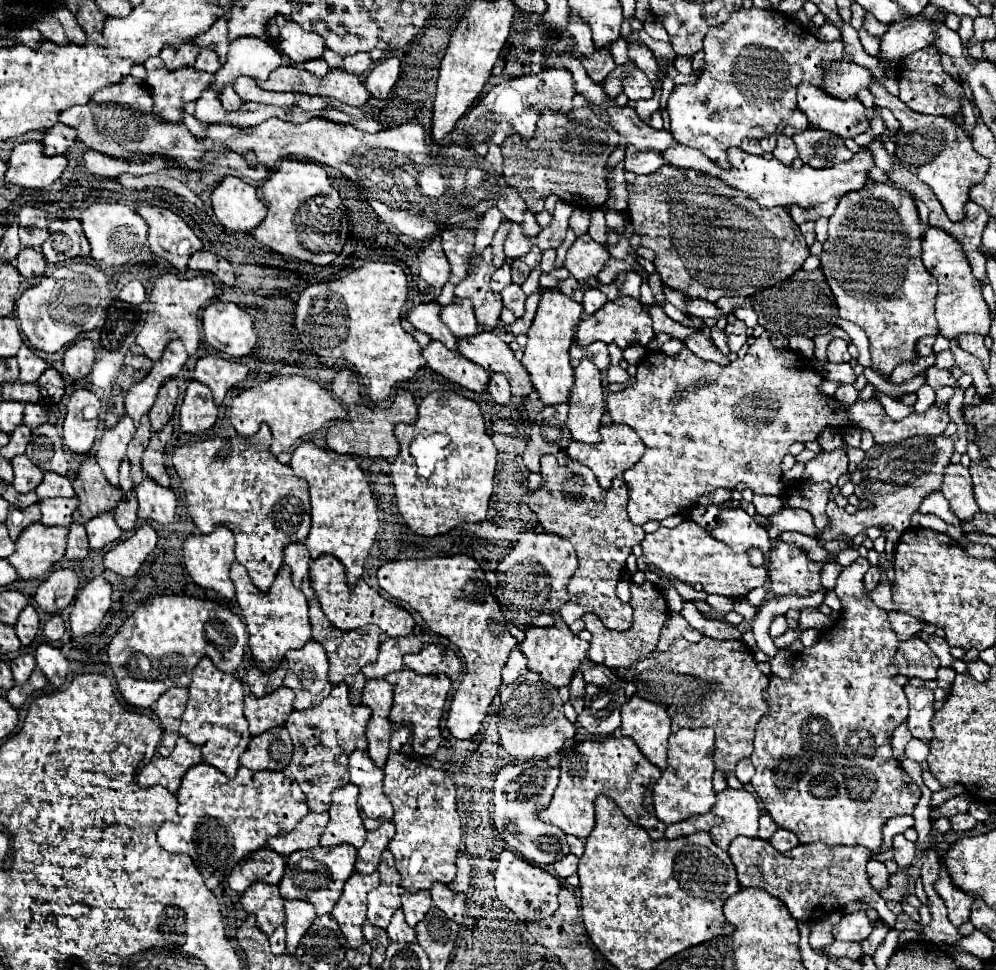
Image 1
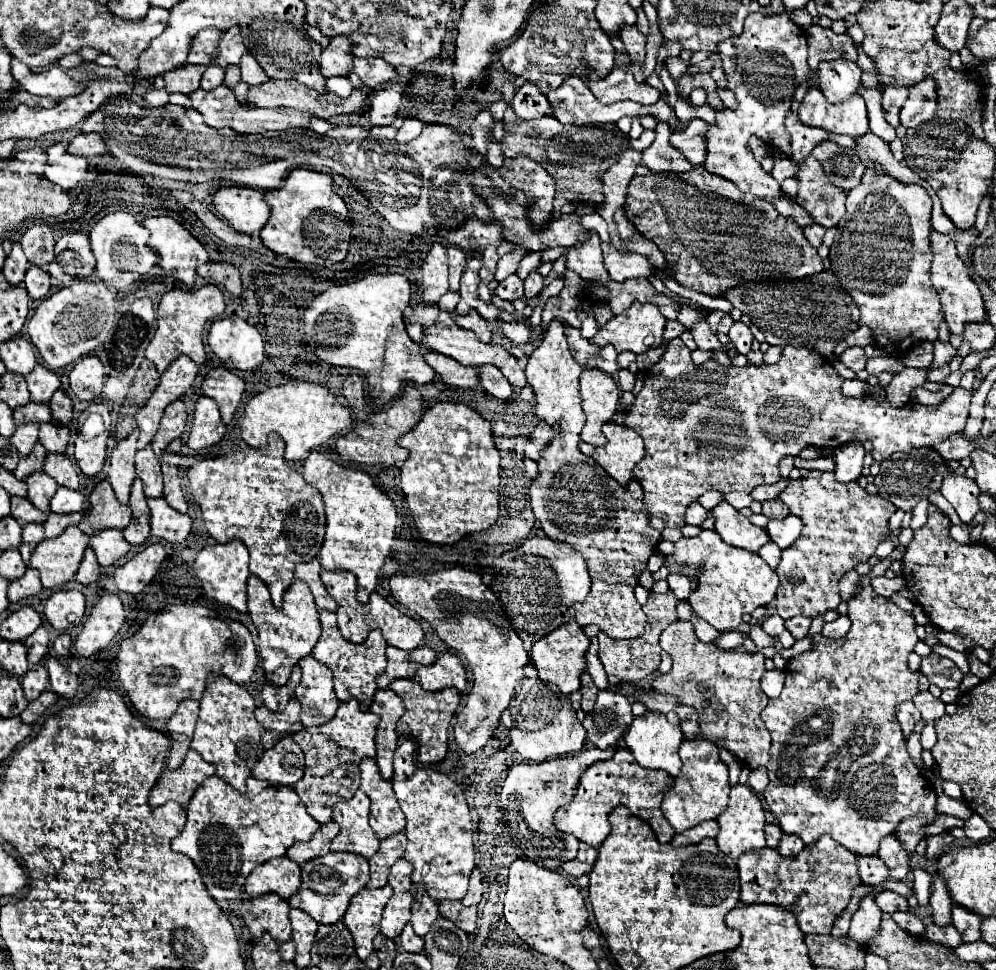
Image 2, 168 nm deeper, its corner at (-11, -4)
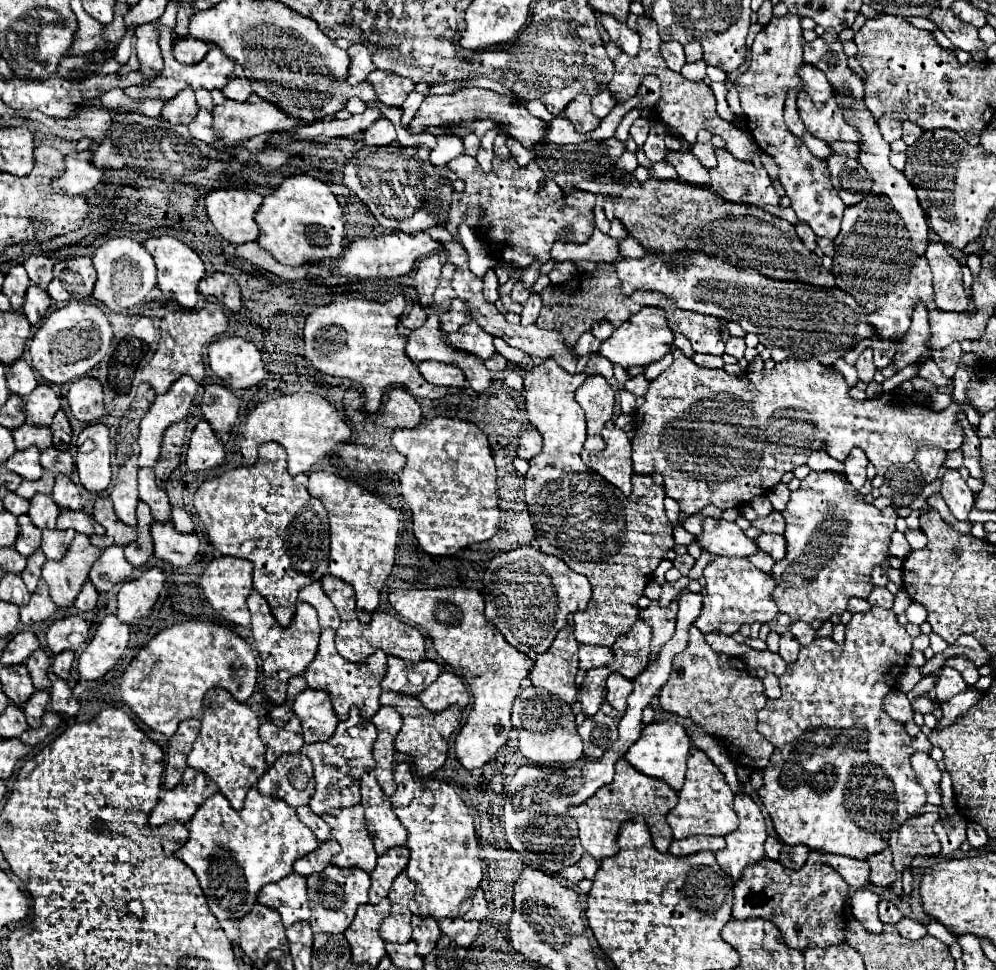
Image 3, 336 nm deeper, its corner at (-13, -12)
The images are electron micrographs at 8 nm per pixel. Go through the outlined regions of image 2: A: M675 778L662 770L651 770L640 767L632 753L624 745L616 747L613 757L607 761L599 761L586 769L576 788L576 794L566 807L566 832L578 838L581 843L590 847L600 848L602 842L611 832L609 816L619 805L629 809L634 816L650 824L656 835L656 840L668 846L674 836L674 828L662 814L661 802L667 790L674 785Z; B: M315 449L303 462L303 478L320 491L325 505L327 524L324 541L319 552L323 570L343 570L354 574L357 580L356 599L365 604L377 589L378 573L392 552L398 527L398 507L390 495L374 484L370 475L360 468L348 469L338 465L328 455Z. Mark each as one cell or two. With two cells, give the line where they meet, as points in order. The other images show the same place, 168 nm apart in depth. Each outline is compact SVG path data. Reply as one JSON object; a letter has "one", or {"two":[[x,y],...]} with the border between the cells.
{"A":"one","B":"one"}

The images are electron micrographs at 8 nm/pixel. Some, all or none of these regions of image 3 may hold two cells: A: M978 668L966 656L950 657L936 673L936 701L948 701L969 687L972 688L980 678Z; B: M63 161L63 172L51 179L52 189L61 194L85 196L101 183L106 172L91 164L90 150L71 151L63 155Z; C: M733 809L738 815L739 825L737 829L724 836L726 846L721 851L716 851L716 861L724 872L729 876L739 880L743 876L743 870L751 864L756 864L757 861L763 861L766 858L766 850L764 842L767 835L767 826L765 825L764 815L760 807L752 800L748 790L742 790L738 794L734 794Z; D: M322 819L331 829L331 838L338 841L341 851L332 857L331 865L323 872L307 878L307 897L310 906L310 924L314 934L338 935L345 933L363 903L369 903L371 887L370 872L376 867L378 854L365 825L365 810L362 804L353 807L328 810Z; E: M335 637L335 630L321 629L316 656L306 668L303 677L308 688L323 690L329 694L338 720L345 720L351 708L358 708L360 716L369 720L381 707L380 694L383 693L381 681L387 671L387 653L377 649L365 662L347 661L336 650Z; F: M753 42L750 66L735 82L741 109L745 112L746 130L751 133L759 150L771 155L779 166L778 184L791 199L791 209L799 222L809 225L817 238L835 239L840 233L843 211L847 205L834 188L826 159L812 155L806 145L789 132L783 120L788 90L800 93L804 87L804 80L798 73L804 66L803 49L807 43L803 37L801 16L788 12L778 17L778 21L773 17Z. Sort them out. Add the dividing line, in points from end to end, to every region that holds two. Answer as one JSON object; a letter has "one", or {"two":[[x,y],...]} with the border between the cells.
{"A":{"two":[[945,666],[952,666],[969,686]]},"B":"one","C":"one","D":{"two":[[331,865],[356,866],[368,873]]},"E":"one","F":"one"}

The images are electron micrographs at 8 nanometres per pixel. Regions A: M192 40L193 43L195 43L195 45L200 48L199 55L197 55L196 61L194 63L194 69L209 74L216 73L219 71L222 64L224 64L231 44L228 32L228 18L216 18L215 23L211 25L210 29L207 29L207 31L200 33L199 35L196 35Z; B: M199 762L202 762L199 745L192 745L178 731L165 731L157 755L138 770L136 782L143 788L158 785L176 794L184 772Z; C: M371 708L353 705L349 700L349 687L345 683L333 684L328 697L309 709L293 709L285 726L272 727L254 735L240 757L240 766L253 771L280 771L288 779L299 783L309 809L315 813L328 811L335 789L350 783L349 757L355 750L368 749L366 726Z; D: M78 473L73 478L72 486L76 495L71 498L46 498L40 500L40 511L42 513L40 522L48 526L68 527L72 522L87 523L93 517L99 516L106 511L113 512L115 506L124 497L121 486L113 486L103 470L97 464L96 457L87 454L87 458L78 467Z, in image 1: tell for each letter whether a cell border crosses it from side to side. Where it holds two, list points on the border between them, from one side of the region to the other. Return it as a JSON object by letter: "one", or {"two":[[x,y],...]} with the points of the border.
{"A":{"two":[[200,48],[203,46],[211,47],[218,55],[221,64]]},"B":{"two":[[180,736],[167,756],[157,755]]},"C":{"two":[[285,726],[293,750],[290,760],[281,771]]},"D":{"two":[[76,493],[78,504],[71,513],[72,521]]}}

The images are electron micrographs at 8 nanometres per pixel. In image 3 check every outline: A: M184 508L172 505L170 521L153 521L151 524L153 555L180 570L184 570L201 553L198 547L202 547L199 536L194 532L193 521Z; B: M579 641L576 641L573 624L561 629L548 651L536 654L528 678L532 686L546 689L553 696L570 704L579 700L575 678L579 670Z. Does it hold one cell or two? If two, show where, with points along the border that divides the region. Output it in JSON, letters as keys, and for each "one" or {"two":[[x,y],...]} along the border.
{"A":{"two":[[171,520],[178,530],[193,532]]},"B":"one"}

